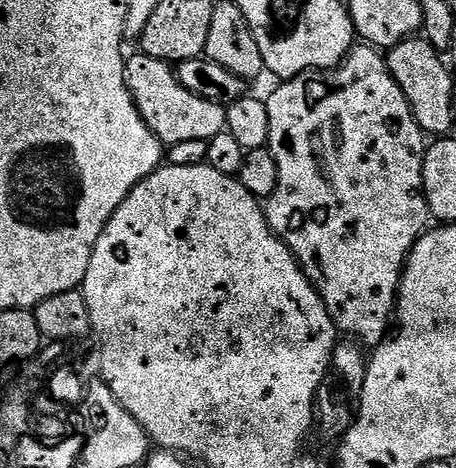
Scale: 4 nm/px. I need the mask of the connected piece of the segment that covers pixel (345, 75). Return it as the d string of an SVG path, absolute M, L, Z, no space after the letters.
M356 45L351 48L342 63L338 67L329 71L305 71L301 75L295 76L293 79L280 82L279 88L272 93L271 96L266 96L265 102L269 109L269 141L267 147L269 148L271 155L277 165L277 183L276 188L273 189L273 193L265 200L265 210L267 212L267 220L269 225L275 230L275 235L278 239L283 241L283 244L291 250L295 255L295 259L299 263L300 269L305 273L305 277L309 282L314 285L317 289L317 293L321 297L321 301L325 305L325 309L329 313L329 317L335 323L336 332L345 334L344 336L350 337L352 340L358 341L364 348L375 349L383 342L384 339L388 338L389 330L387 326L392 326L393 323L393 312L395 309L395 301L399 293L399 279L403 275L403 264L407 261L407 255L413 249L413 245L417 240L422 237L424 231L428 230L429 224L432 222L431 210L427 204L427 198L423 192L423 157L425 154L425 136L423 130L417 125L417 121L413 117L413 109L409 105L409 101L405 97L405 93L401 93L401 85L397 85L397 81L389 73L387 68L387 60L376 48L370 45Z

